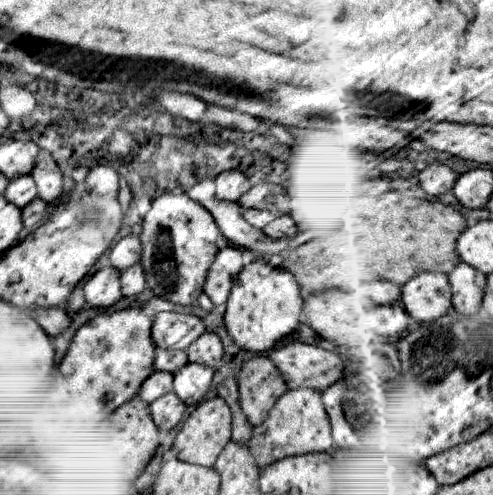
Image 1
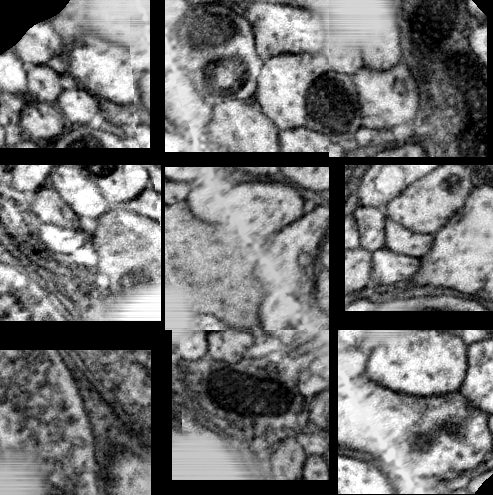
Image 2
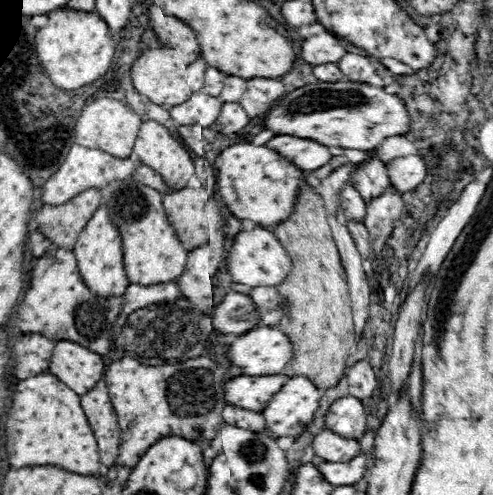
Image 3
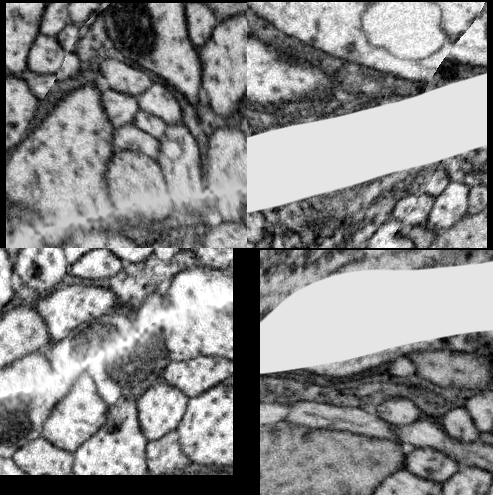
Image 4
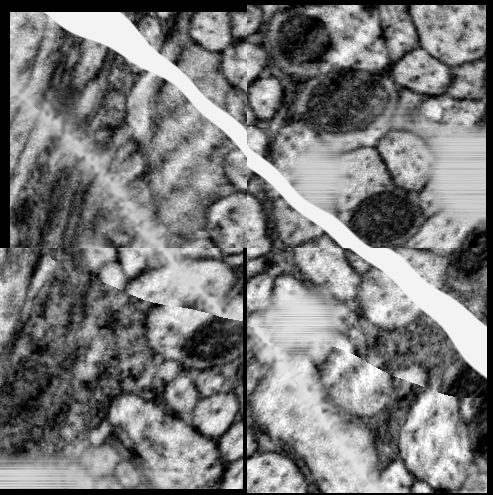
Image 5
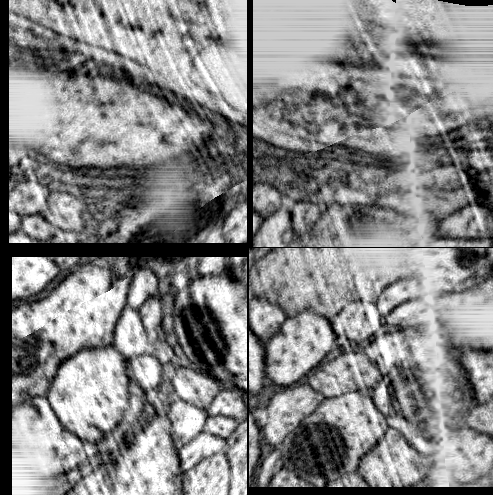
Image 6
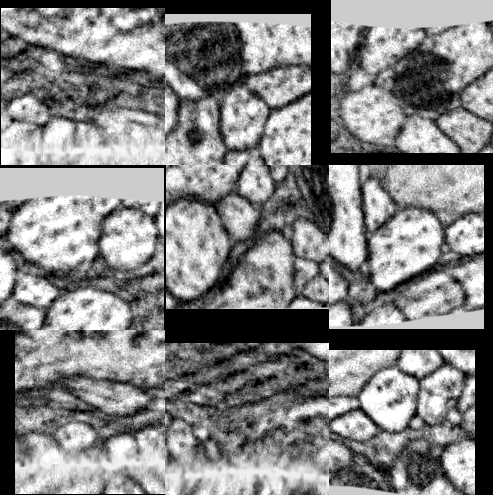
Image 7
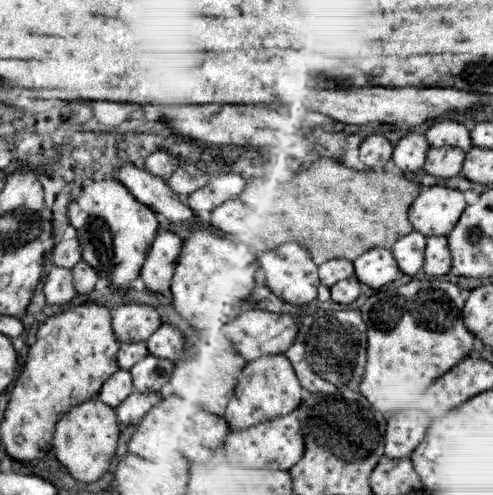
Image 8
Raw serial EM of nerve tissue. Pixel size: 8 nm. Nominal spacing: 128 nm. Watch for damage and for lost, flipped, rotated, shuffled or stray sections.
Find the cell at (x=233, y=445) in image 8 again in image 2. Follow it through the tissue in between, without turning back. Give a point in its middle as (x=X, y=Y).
(x=278, y=28)

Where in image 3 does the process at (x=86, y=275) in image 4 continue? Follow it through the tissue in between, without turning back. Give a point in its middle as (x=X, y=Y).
(x=234, y=316)

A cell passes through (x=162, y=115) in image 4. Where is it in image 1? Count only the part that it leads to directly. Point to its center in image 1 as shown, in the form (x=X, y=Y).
(x=206, y=351)

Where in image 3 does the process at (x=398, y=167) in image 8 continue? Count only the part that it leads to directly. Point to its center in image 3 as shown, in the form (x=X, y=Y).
(x=346, y=416)

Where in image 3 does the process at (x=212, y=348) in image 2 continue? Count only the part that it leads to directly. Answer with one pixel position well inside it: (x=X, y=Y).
(x=369, y=179)

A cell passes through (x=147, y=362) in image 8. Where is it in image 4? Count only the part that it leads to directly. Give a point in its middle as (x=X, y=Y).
(x=180, y=165)

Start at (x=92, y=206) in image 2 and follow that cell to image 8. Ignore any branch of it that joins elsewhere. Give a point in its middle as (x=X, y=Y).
(x=435, y=211)

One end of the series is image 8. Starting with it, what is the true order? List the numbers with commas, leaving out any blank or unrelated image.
8, 1, 3, 5, 7, 4, 6, 2

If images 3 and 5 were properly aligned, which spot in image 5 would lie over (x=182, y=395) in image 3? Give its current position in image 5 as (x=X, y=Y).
(x=307, y=45)

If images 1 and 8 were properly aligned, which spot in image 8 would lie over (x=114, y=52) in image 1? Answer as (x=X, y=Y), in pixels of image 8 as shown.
(x=28, y=70)

